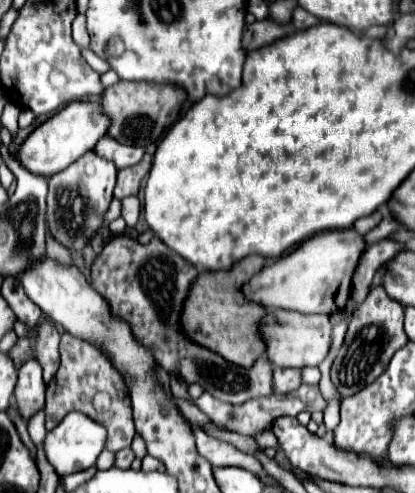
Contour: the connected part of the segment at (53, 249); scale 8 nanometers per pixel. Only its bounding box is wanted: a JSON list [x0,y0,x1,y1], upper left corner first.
[46,233,74,265]

